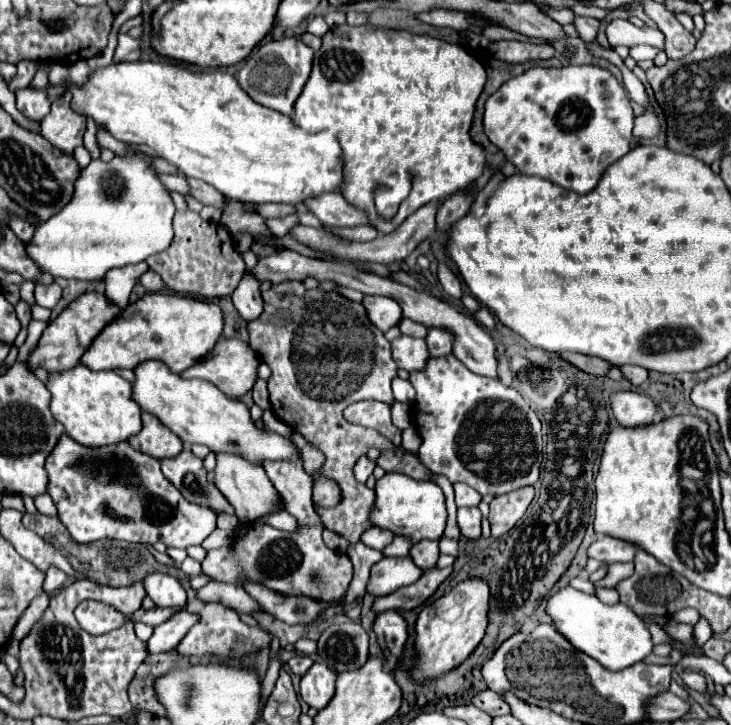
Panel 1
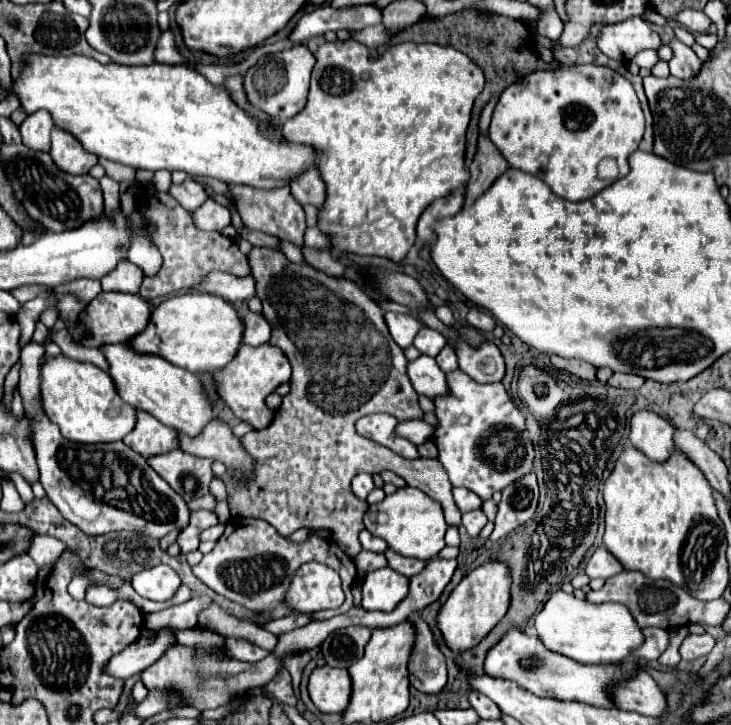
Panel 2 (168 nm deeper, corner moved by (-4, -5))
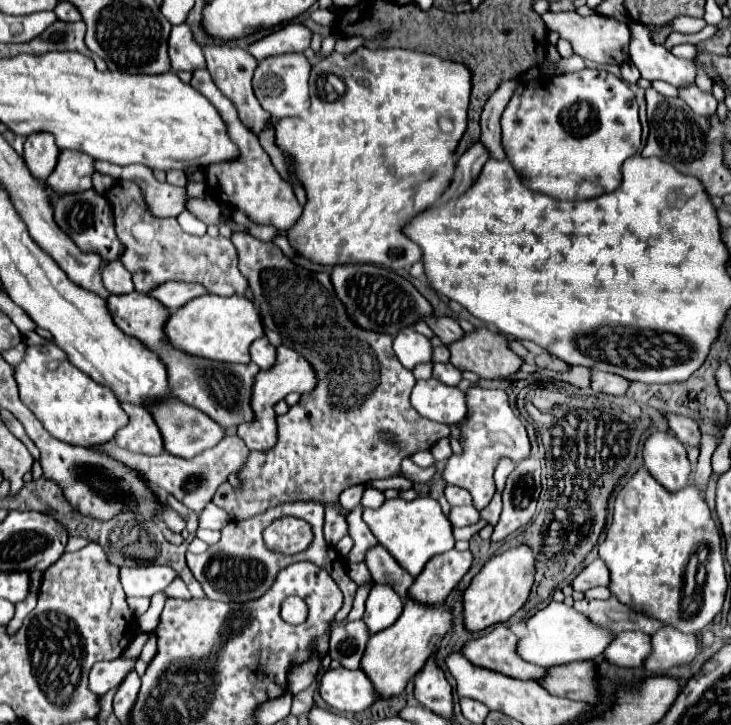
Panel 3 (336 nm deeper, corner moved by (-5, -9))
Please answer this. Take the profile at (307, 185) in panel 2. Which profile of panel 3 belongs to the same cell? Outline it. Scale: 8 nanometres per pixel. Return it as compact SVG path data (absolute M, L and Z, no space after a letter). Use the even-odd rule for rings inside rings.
M205 45L203 51L205 51L205 59L207 59L207 71L211 73L215 85L221 89L223 95L227 95L237 105L243 125L247 129L251 129L253 133L259 133L271 115L259 105L259 101L251 89L251 77L257 67L255 57L249 55L245 49L233 47L233 45Z

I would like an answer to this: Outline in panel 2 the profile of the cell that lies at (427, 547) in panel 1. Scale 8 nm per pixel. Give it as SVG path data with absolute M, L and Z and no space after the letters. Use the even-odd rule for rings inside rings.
M388 549L384 555L388 559L388 565L394 571L398 571L398 573L402 573L406 577L416 575L416 573L420 573L426 567L426 561L412 561L410 557L400 557L398 553L392 553L392 549Z

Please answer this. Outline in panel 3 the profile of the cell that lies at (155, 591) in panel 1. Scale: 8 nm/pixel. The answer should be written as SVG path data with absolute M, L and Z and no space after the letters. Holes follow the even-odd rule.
M139 565L119 569L119 581L127 595L133 597L151 597L175 579L175 571L167 565Z

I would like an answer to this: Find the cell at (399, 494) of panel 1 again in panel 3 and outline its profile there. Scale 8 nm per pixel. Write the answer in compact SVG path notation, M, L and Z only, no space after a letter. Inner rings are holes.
M401 497L387 499L379 509L365 509L363 521L373 531L375 539L391 553L391 557L413 577L417 577L425 563L439 553L453 549L453 533L447 515L441 511L439 503L431 497L417 497L415 501L405 501Z

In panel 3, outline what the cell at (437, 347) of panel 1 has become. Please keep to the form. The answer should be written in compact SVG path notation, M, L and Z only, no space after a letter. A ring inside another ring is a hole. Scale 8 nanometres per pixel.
M435 363L433 365L433 377L439 379L445 385L457 385L461 381L461 373L451 363Z

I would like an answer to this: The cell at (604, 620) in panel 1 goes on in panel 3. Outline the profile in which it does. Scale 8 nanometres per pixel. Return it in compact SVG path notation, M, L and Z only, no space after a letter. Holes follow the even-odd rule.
M551 601L545 609L537 611L531 619L527 619L527 633L517 641L517 655L539 667L589 661L599 657L613 637L615 637L613 633L591 623L585 615L577 613L573 607Z

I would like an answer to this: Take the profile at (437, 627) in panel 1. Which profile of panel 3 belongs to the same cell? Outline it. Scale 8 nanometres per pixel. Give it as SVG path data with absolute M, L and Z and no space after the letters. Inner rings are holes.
M519 545L493 555L477 573L463 595L465 627L469 631L481 631L497 623L505 623L527 601L535 581L535 555L529 545Z

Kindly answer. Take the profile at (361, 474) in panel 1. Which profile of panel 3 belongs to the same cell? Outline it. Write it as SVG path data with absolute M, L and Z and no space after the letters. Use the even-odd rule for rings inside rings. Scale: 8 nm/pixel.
M355 485L355 487L345 489L345 491L341 493L341 497L339 497L341 505L343 505L347 511L351 511L355 505L361 503L361 493L363 493L363 489L365 489L365 485Z

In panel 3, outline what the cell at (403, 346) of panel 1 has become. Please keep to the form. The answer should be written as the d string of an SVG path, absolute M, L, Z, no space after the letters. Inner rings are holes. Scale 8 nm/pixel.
M437 379L417 381L411 395L411 405L421 417L445 425L457 425L467 415L465 393L457 387L443 385Z

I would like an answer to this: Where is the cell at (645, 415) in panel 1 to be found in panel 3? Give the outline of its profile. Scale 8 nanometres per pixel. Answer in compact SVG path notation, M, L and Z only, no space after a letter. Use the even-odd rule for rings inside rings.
M655 433L649 437L643 449L647 471L669 493L677 493L689 485L691 463L685 447L669 433Z

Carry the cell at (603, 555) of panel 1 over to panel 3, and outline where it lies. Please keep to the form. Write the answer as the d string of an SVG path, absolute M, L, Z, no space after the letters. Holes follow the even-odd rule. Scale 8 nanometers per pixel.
M595 559L591 565L587 565L571 583L573 591L587 591L597 585L609 585L609 571L601 559Z

